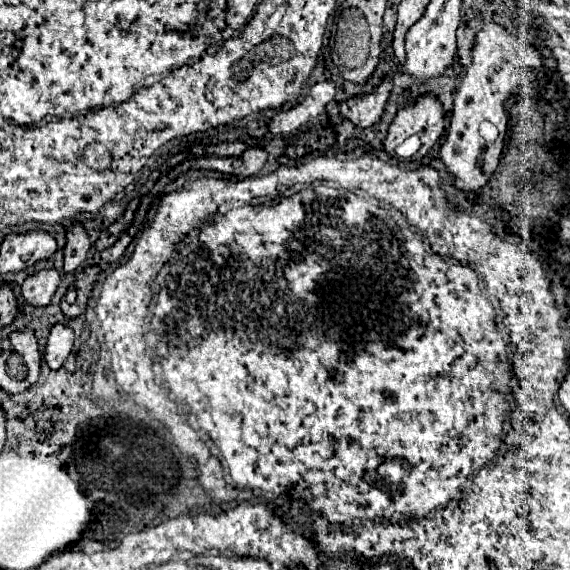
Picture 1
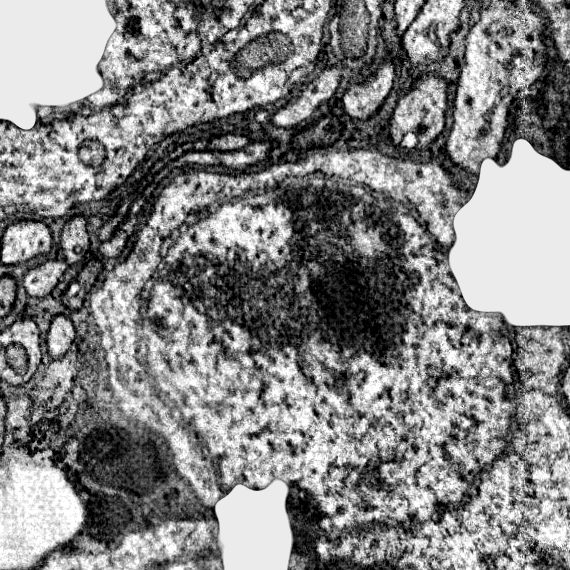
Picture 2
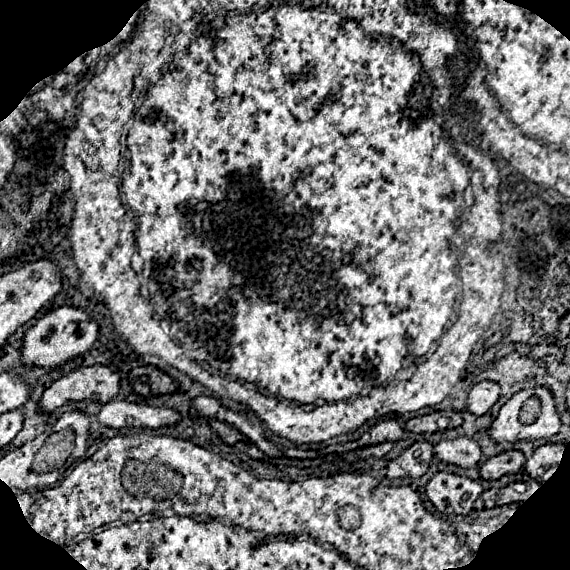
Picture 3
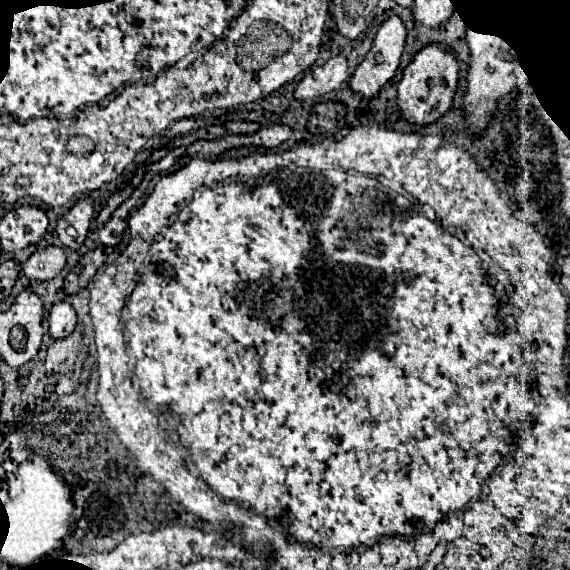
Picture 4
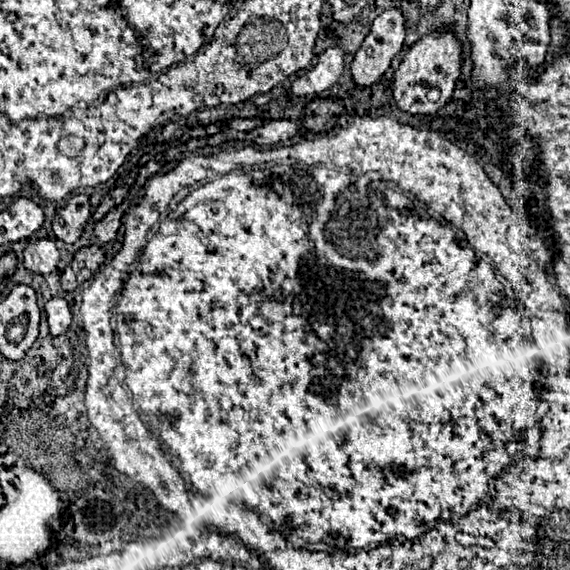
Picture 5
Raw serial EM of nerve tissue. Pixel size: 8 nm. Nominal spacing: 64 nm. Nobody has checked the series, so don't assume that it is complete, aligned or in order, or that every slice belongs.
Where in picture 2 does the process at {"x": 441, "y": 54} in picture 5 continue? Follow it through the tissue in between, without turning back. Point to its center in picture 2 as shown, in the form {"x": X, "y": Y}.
{"x": 423, "y": 111}

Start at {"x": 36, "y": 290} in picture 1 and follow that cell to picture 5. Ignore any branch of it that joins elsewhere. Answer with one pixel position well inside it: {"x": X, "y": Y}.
{"x": 42, "y": 256}

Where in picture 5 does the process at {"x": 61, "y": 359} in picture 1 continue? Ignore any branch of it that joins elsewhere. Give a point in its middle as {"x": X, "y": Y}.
{"x": 59, "y": 314}

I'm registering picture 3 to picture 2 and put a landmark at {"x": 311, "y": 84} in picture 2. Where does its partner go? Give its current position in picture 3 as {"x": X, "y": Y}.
{"x": 135, "y": 421}

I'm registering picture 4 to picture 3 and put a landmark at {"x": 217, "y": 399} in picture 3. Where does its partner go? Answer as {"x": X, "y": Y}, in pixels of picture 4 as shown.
{"x": 263, "y": 154}

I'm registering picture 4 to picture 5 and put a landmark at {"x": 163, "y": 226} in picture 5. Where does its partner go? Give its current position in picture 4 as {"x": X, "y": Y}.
{"x": 167, "y": 224}

